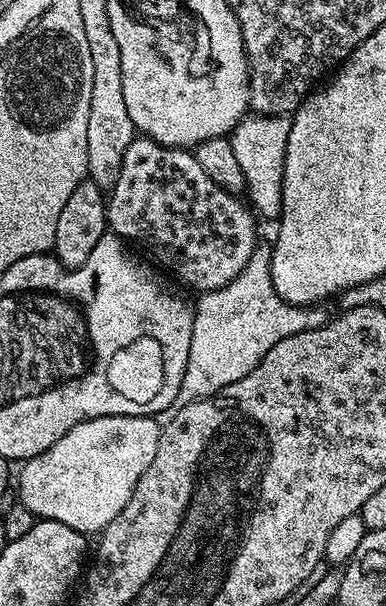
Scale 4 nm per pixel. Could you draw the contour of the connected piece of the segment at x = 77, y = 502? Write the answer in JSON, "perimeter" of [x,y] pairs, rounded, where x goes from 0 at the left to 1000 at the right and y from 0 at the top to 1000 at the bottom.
{"perimeter":[[[267,686],[212,696],[192,703],[192,710],[171,710],[140,736],[109,743],[88,756],[60,761],[52,779],[49,830],[67,835],[85,851],[109,858],[137,858],[181,868],[181,875],[202,875],[220,881],[256,881],[269,870],[337,828],[337,815],[347,802],[358,802],[358,789],[378,782],[378,769],[399,762],[399,743],[409,743],[417,701],[389,686]]]}

